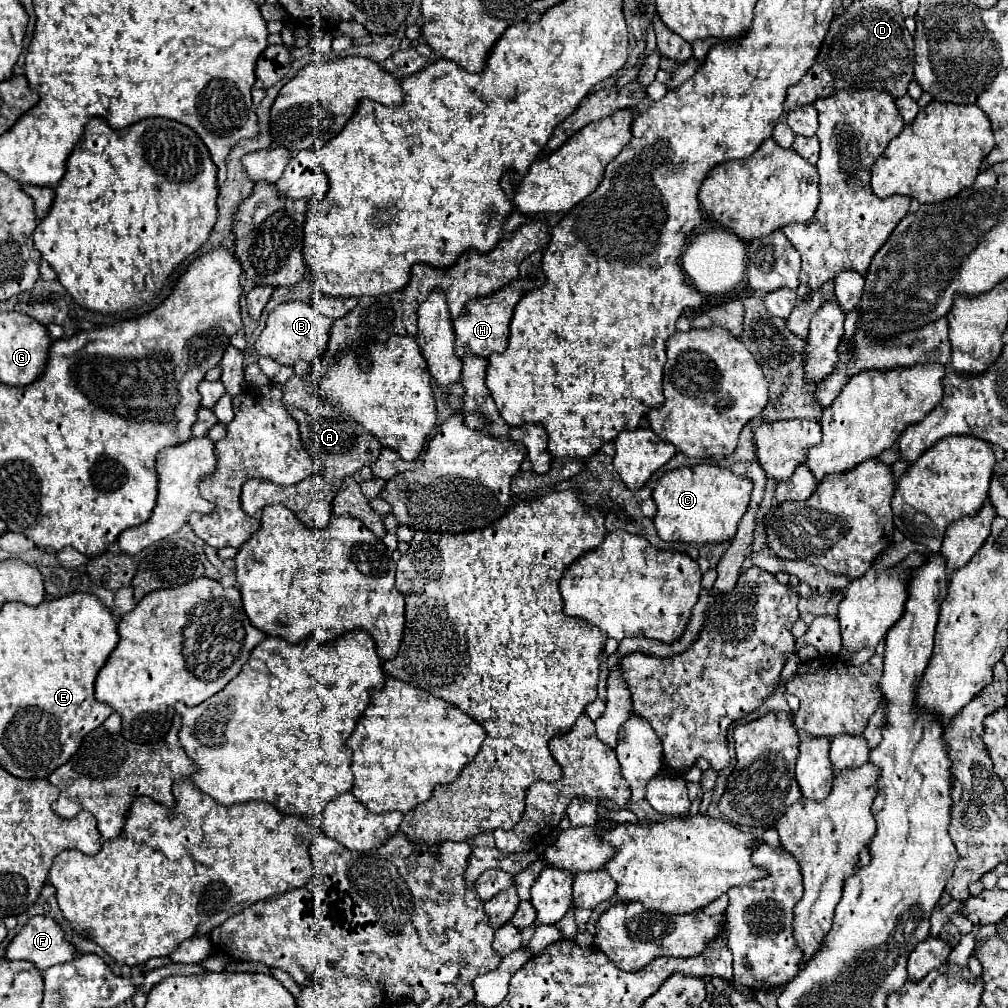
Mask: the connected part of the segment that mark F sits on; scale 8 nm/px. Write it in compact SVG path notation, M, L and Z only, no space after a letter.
M44 915L32 917L6 949L6 959L32 961L40 971L70 961L78 949L66 939L62 927Z

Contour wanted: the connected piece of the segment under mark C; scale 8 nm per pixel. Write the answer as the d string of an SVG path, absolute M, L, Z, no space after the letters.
M710 463L692 467L680 467L662 475L652 491L652 499L658 505L654 525L662 541L680 543L718 543L734 537L738 521L748 509L752 493L752 481L742 475L734 475L730 469L722 469Z

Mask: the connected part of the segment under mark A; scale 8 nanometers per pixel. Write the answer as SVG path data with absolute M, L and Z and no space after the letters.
M294 375L292 379L288 379L288 383L282 387L282 391L284 391L286 407L290 409L292 417L300 425L300 437L302 437L304 449L310 453L310 457L316 463L322 463L322 469L320 469L320 473L316 471L312 477L306 477L296 485L276 485L272 481L250 479L242 487L242 495L240 495L242 511L248 515L256 515L264 505L282 503L292 513L296 513L296 517L302 523L306 523L308 527L322 529L328 525L328 521L332 517L332 499L334 499L342 479L348 475L354 475L364 465L372 465L374 457L380 455L382 445L372 433L358 427L348 415L338 413L332 403L322 401L322 397L318 397L314 393L314 389L310 389L310 383L304 377Z

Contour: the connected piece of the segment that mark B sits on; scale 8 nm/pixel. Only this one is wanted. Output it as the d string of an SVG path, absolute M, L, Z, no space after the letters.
M288 301L288 303L276 305L270 311L270 315L266 319L266 327L260 333L260 337L256 339L254 349L258 355L268 355L282 365L294 365L298 359L310 363L326 351L330 327L332 327L332 319L318 313L318 309L314 309L314 305L304 303L304 301Z

